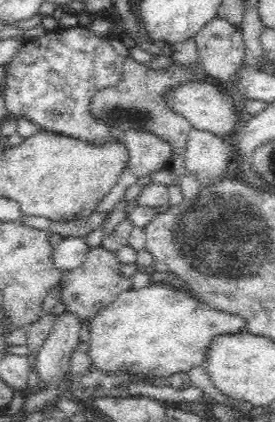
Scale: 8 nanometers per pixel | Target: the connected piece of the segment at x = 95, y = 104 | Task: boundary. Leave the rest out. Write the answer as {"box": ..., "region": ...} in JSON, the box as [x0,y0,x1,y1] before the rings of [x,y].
{"box":[87,58,199,165],"region":[[[125,58],[119,81],[114,86],[98,89],[87,102],[87,112],[93,120],[103,122],[109,128],[110,135],[117,139],[122,139],[132,130],[145,130],[146,133],[154,135],[156,139],[162,140],[170,147],[170,153],[172,153],[169,165],[185,152],[193,126],[188,119],[170,109],[161,96],[172,85],[179,85],[186,81],[199,81],[199,77],[197,72],[194,74],[177,64],[168,70],[153,70],[132,58]]]}

